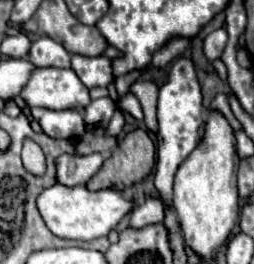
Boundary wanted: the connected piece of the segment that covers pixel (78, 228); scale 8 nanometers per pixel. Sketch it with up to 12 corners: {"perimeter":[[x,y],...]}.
{"perimeter":[[46,188],[38,208],[52,234],[108,236],[134,200],[116,188]]}

